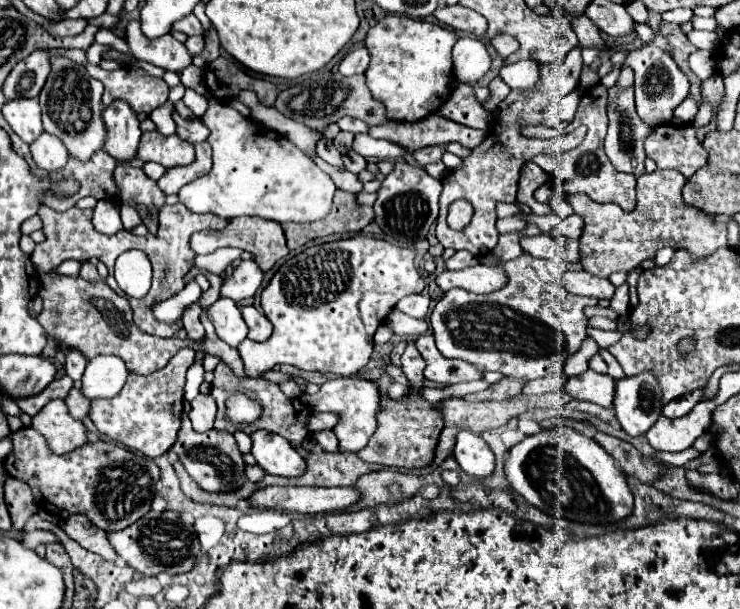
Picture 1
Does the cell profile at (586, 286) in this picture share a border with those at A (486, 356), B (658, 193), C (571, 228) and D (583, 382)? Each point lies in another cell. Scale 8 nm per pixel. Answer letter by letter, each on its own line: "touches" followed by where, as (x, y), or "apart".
A: touches (578, 295)
B: touches (594, 275)
C: apart
D: apart

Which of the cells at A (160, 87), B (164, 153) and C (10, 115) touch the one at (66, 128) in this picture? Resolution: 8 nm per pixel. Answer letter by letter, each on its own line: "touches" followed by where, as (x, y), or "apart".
A: touches (98, 81)
B: apart
C: touches (41, 113)

